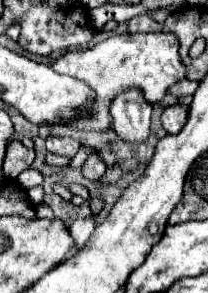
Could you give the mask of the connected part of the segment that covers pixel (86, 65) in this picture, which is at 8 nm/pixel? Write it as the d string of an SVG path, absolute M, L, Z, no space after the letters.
M147 32L147 34L123 34L123 36L109 36L101 42L97 42L93 48L83 50L83 52L69 52L63 58L59 58L53 64L53 70L59 74L69 74L77 80L83 80L91 90L97 92L97 98L93 100L93 118L91 120L83 120L77 126L69 126L73 130L83 130L83 132L103 132L111 126L111 116L109 116L109 104L113 100L115 94L125 92L131 86L137 86L145 92L147 102L155 104L161 102L169 90L169 86L181 82L187 78L187 66L183 64L181 56L179 56L179 40L173 32Z

